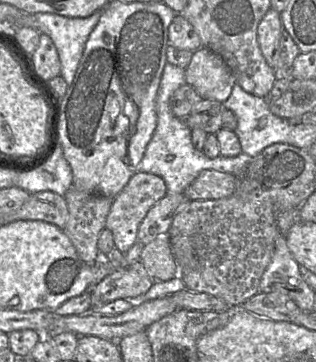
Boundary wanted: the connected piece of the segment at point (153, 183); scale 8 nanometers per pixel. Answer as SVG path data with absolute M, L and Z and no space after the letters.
M136 172L113 198L110 211L106 218L105 228L113 234L114 246L125 254L137 240L139 226L149 209L167 194L164 180L155 174Z

